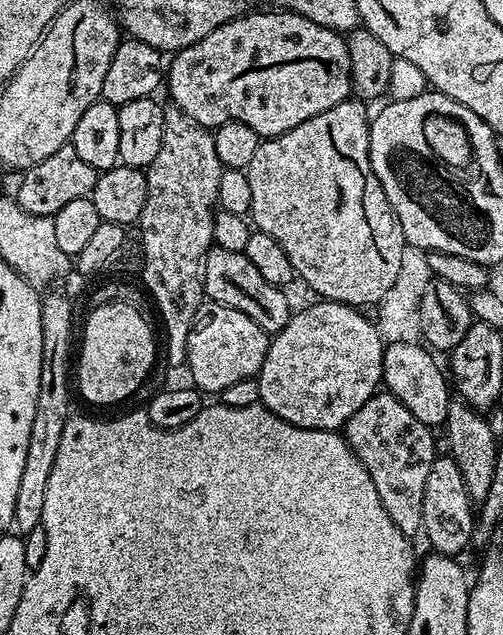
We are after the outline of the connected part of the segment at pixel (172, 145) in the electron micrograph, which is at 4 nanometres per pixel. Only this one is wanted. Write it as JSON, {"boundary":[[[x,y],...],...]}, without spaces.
{"boundary":[[[176,106],[166,107],[163,146],[159,146],[155,162],[151,162],[145,172],[147,198],[141,211],[139,229],[141,228],[141,244],[145,247],[145,269],[141,272],[142,278],[145,279],[143,288],[151,297],[152,303],[154,300],[161,311],[161,320],[165,323],[165,336],[169,339],[169,364],[173,368],[186,367],[185,347],[189,341],[189,331],[205,296],[205,256],[208,255],[209,249],[214,247],[213,220],[215,209],[218,207],[217,195],[222,171],[219,154],[215,154],[213,132],[184,116]]]}

